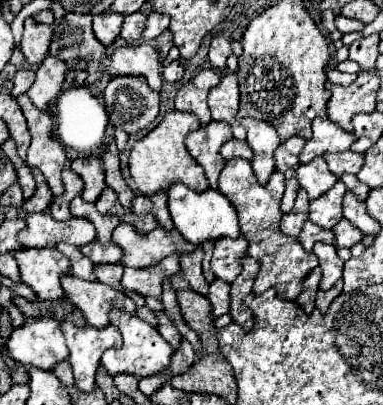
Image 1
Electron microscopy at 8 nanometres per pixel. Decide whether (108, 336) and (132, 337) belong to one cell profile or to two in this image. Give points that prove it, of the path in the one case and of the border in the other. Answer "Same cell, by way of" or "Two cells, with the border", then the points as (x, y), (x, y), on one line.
Two cells, with the border (100, 366), (102, 354), (107, 349), (110, 349), (114, 346), (122, 345), (122, 335), (119, 331), (119, 328), (116, 325), (110, 324)

